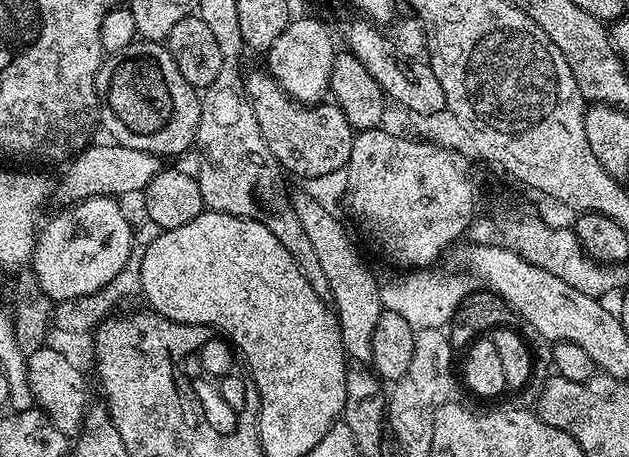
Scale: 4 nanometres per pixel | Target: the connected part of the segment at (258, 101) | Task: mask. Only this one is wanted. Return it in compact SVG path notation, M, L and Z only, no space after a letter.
M264 69L253 70L251 72L249 70L248 73L244 75L244 81L246 95L250 100L250 104L254 108L256 119L259 120L259 126L260 128L262 128L263 137L265 140L267 140L267 145L271 152L273 152L274 155L278 158L279 164L284 167L284 169L288 171L290 175L291 173L293 173L298 174L298 176L301 178L325 178L328 176L328 174L335 173L336 170L337 173L344 171L345 167L349 164L349 157L351 156L351 144L353 143L353 136L355 131L353 129L353 125L347 120L347 116L343 116L343 112L340 110L340 108L338 108L336 104L329 100L322 101L320 104L306 104L303 102L297 102Z

